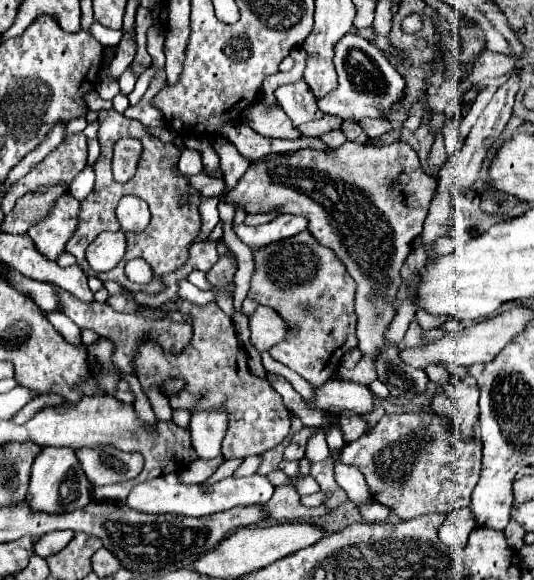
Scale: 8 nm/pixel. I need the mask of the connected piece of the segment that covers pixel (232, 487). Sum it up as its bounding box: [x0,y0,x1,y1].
[124,474,274,516]

